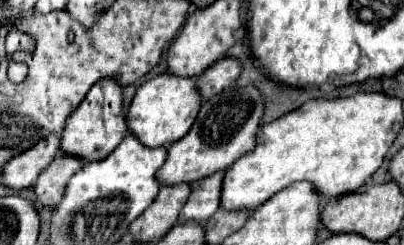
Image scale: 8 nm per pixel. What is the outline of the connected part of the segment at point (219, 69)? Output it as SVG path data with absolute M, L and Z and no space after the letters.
M236 59L216 61L212 67L208 67L208 71L196 77L196 89L202 101L228 89L238 79L238 75L240 75L240 63Z

